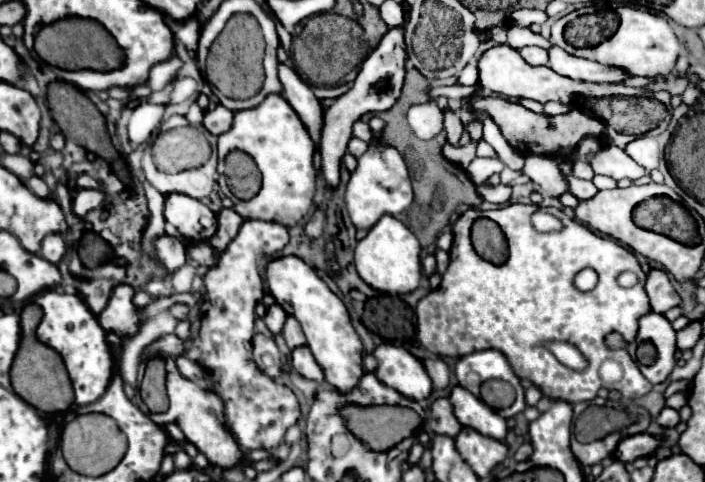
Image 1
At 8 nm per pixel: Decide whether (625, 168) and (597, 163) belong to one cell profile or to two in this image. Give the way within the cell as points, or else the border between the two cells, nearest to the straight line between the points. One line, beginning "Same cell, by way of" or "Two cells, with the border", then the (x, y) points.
Same cell, by way of (611, 165)

